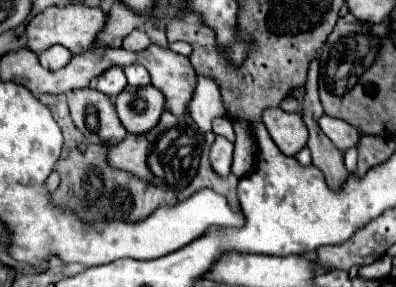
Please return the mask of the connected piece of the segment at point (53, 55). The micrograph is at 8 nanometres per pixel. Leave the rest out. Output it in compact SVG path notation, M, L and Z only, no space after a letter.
M52 45L50 49L38 53L38 59L46 69L56 71L56 69L62 69L64 63L68 63L72 59L72 53L62 45Z

